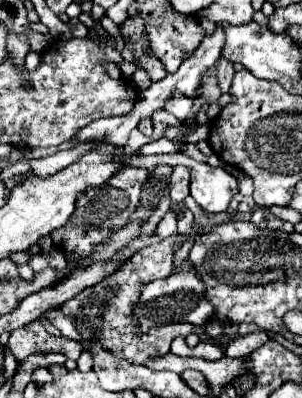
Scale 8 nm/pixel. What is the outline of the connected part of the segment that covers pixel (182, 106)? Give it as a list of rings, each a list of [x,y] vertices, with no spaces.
[[[176,93],[176,97],[172,97],[172,101],[168,101],[168,105],[164,105],[164,109],[168,113],[172,113],[174,117],[178,117],[180,121],[184,121],[184,119],[190,117],[192,105],[194,105],[194,101],[188,101],[188,97]]]

